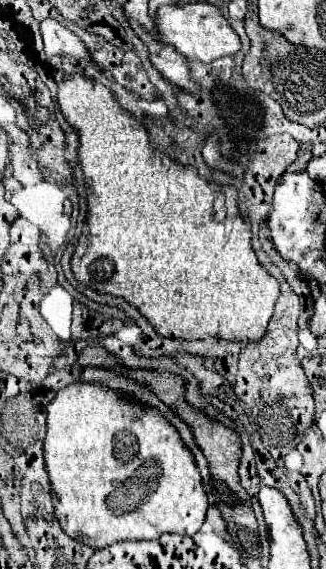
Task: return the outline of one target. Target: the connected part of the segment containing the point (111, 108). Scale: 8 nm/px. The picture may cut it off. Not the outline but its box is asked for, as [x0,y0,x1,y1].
[56,74,280,342]

